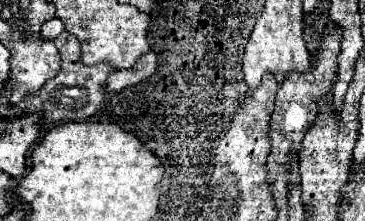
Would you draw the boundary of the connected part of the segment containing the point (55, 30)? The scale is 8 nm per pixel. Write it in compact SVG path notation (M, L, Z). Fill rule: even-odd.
M54 17L54 19L50 19L50 21L46 21L46 23L42 25L40 35L42 35L44 41L48 41L48 39L56 39L56 35L60 35L62 31L64 31L64 25Z

